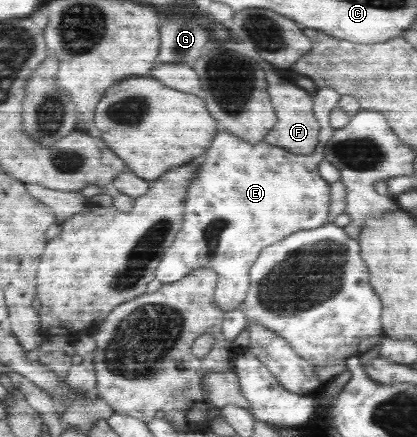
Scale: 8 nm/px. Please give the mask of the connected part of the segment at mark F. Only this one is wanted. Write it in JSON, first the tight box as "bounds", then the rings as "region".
{"bounds":[264,80,320,156],"region":[[[285,80],[280,85],[269,85],[268,89],[279,120],[275,127],[271,128],[271,132],[264,142],[283,148],[288,153],[300,153],[307,156],[313,154],[320,144],[320,123],[316,119],[315,110],[312,108],[313,95],[299,85],[289,84]]]}

